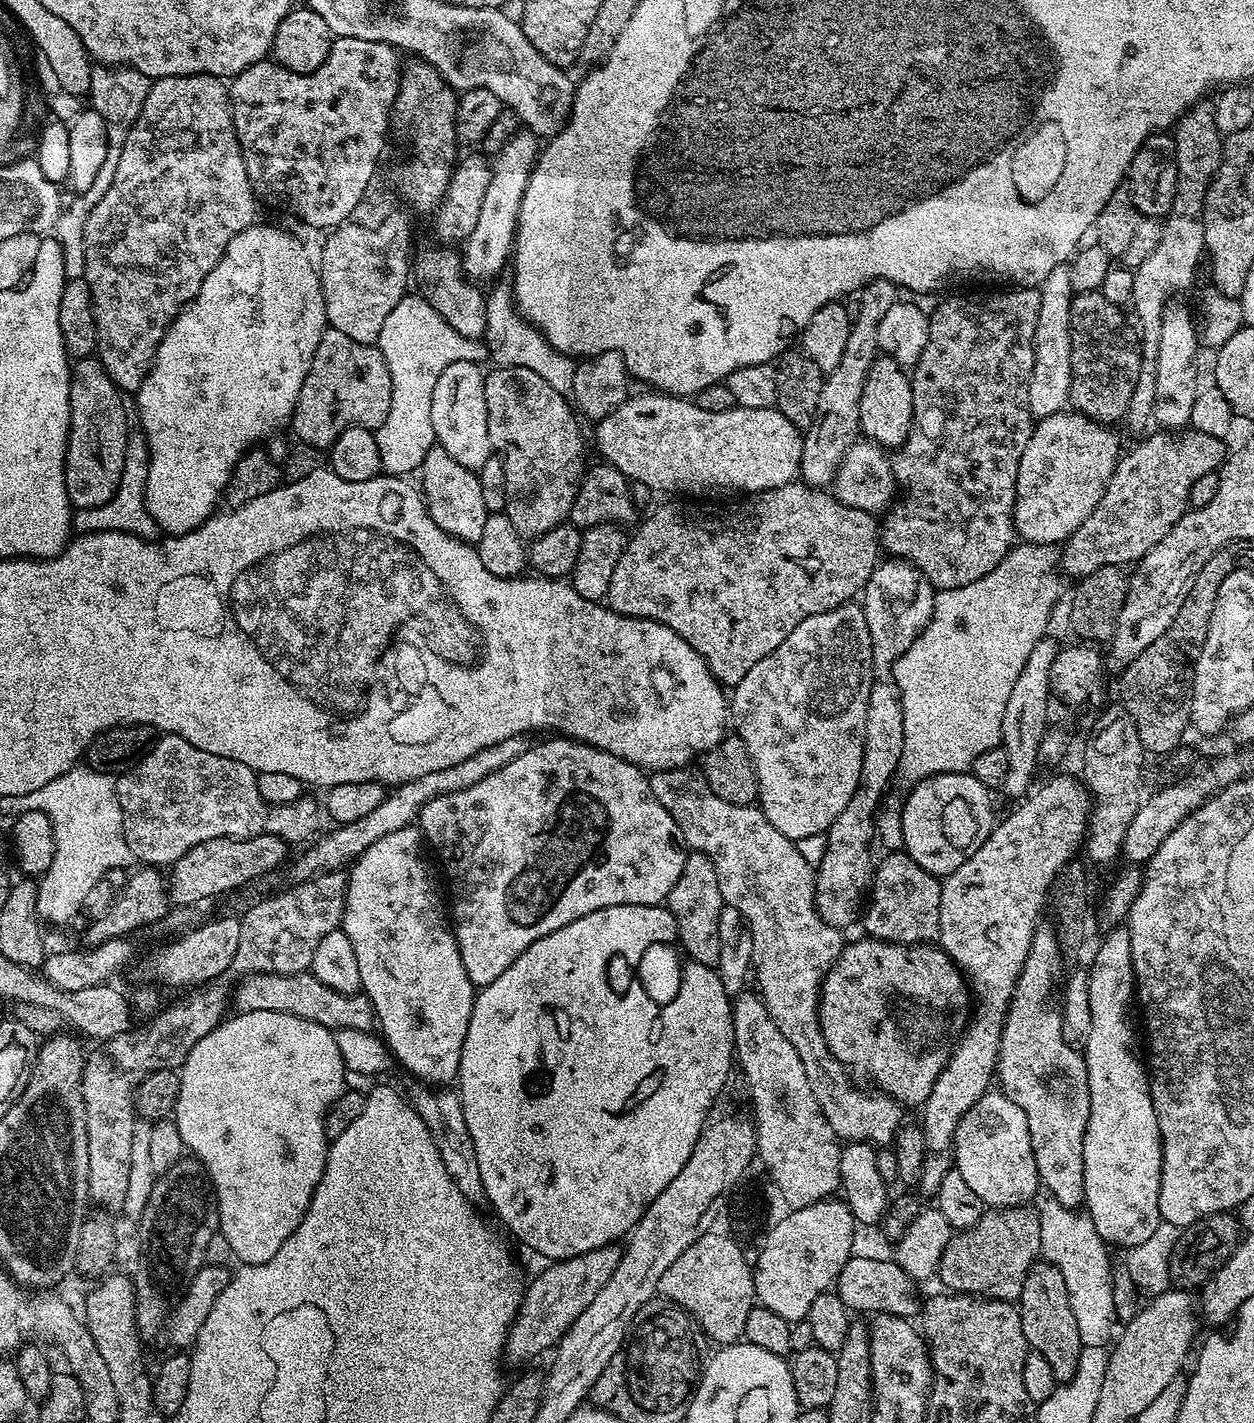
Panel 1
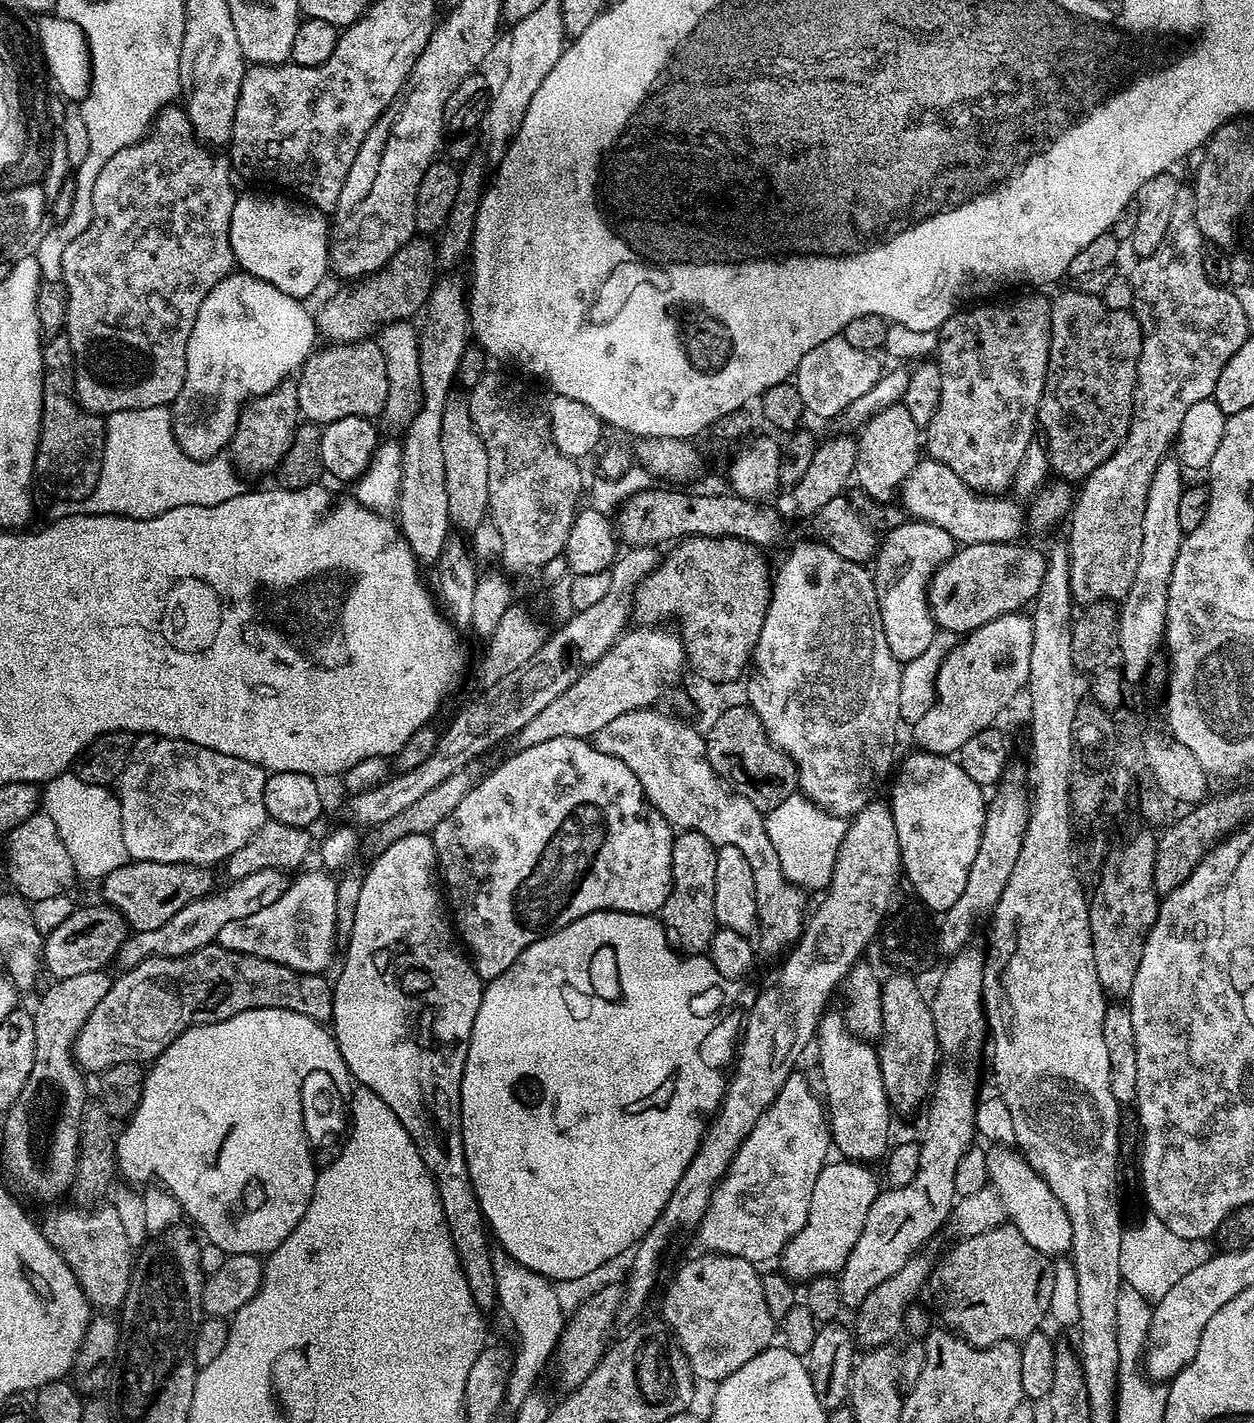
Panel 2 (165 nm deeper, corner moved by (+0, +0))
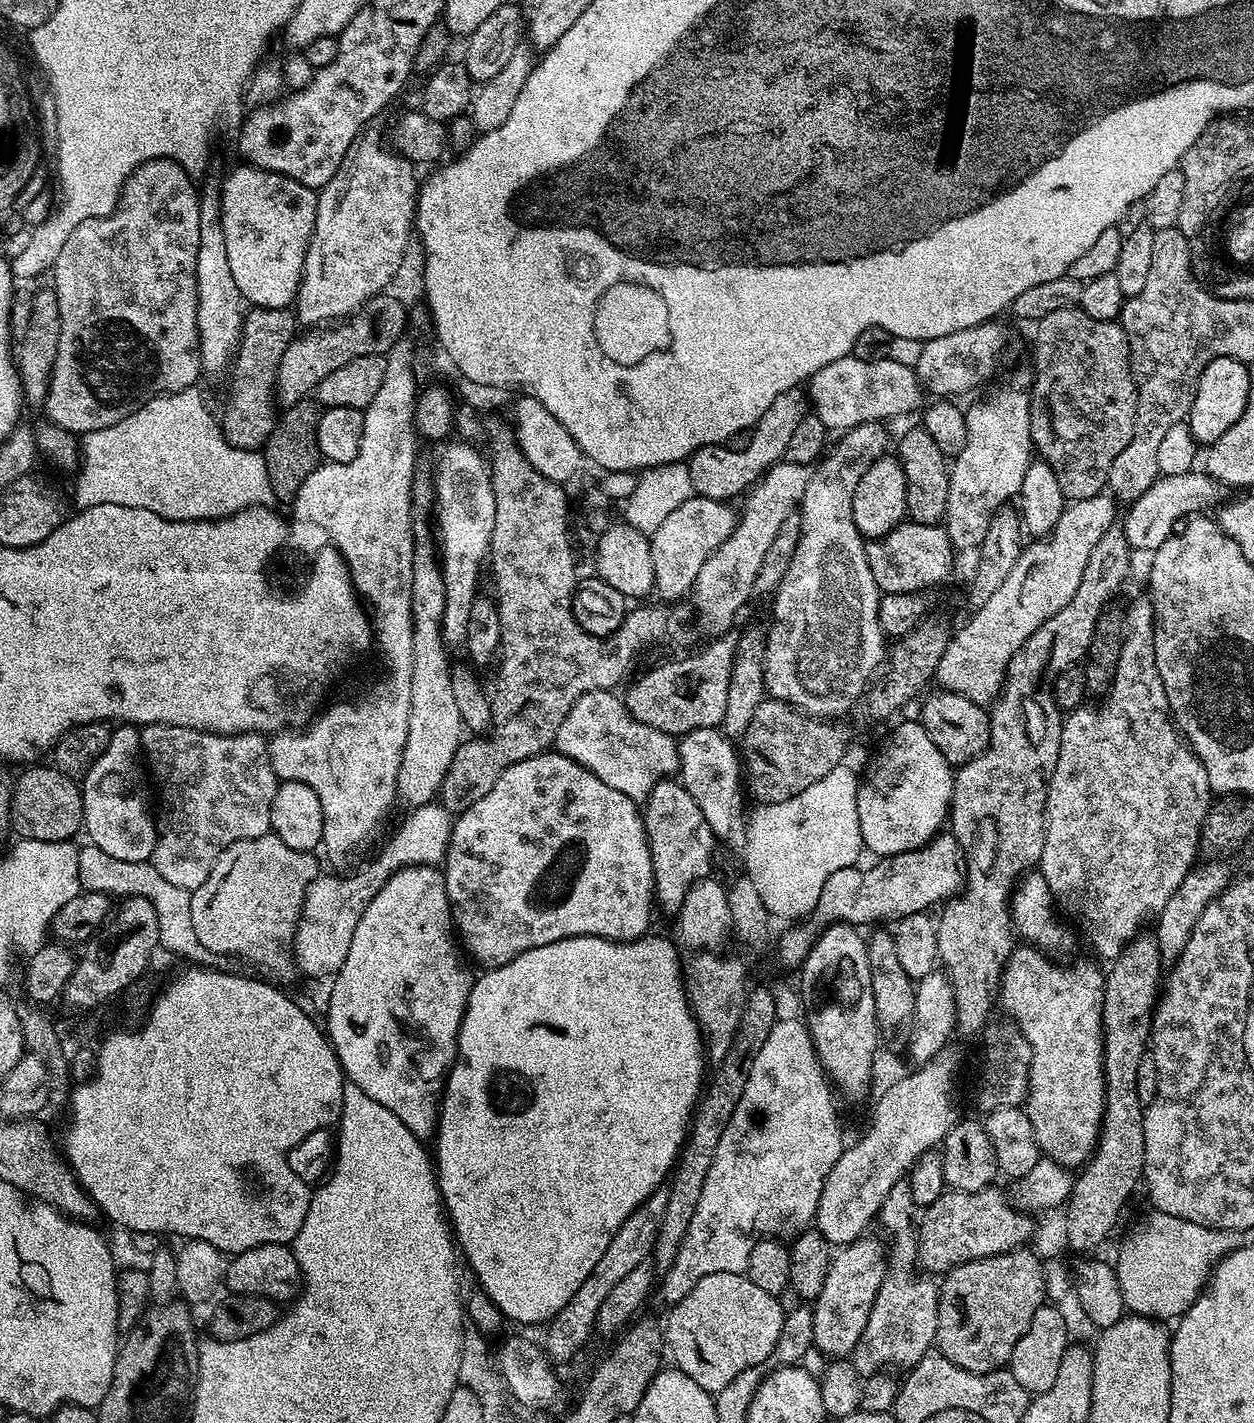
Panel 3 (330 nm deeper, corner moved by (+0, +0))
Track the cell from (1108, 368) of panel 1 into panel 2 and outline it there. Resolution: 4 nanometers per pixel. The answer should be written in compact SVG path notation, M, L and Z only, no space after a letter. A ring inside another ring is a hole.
M1081 290L1074 292L1064 292L1060 297L1052 300L1052 313L1050 314L1050 350L1048 351L1048 369L1046 370L1046 382L1044 383L1044 393L1040 399L1040 409L1036 411L1036 423L1042 435L1045 450L1048 452L1048 467L1053 473L1057 472L1064 480L1084 481L1090 473L1098 470L1114 450L1126 438L1130 418L1132 417L1132 403L1136 393L1136 379L1138 378L1138 358L1142 354L1142 330L1136 317L1136 313L1131 310L1110 310L1110 306L1103 304L1101 297L1091 296Z

